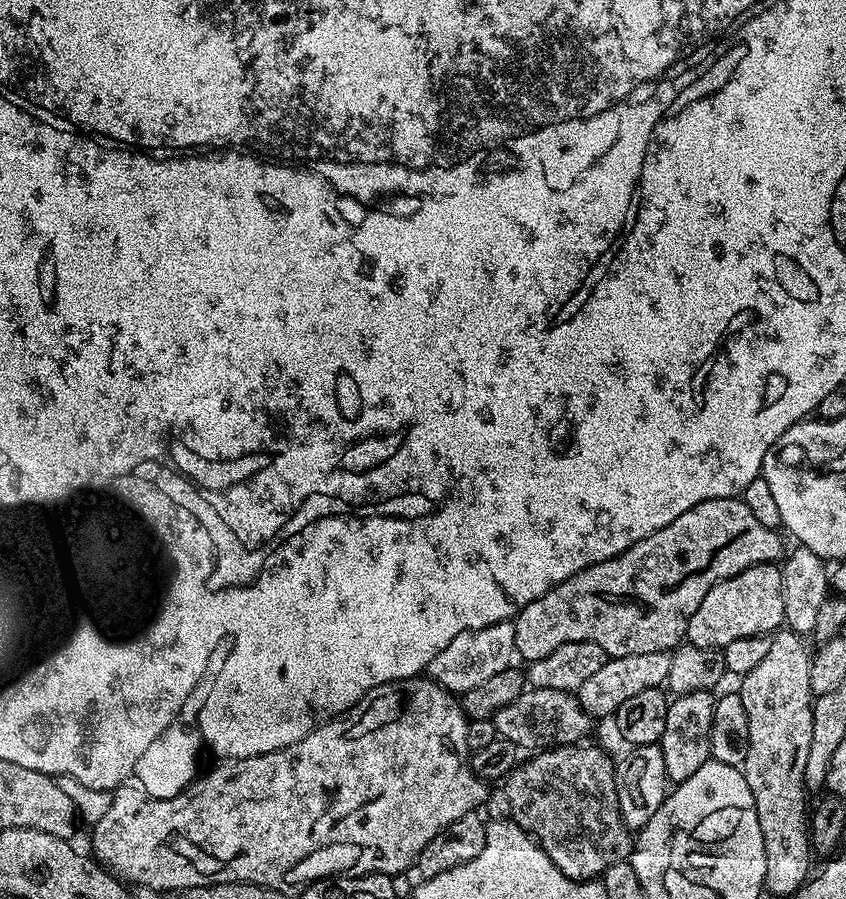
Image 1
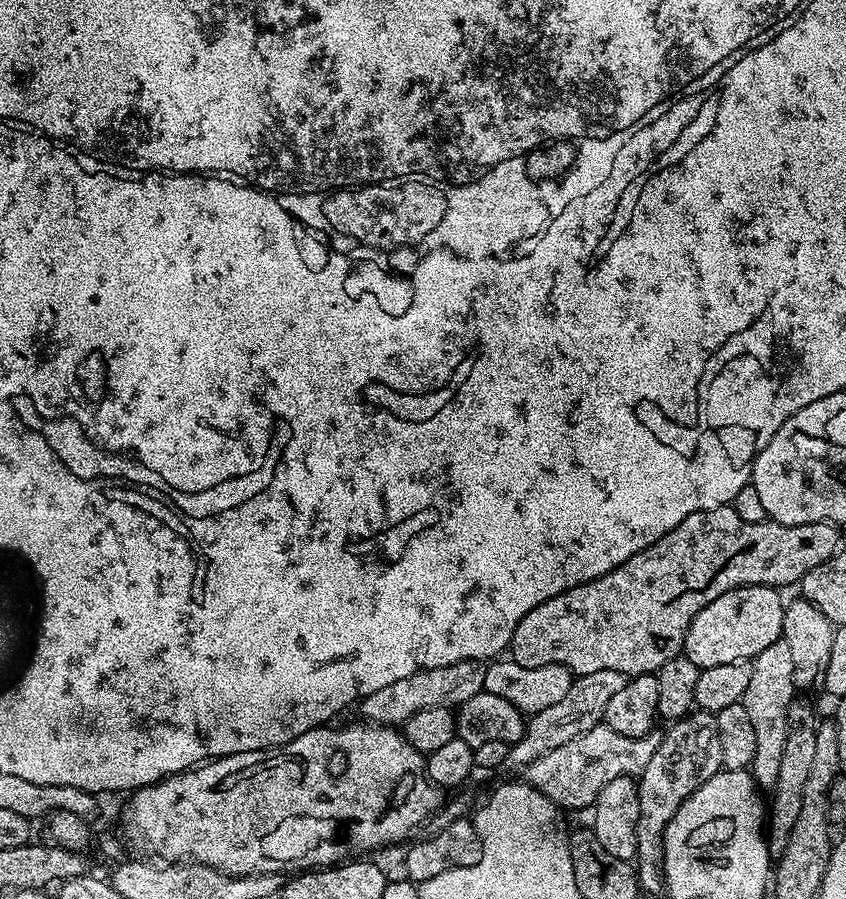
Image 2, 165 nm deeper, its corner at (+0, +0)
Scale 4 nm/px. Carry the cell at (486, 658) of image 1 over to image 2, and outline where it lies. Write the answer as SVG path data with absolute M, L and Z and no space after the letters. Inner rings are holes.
M463 660L441 668L422 668L407 678L398 678L390 686L382 686L382 690L374 690L374 694L363 697L358 708L361 708L367 721L378 726L400 726L409 716L422 710L441 706L459 706L465 704L474 694L484 691L485 665L479 660Z

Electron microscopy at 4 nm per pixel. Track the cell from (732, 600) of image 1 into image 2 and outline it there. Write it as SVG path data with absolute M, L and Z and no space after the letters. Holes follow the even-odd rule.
M747 584L734 590L726 590L726 594L714 598L714 602L710 602L702 610L698 610L694 622L690 622L684 639L683 656L690 662L694 662L694 666L699 669L710 666L724 666L739 660L751 661L758 654L762 654L762 650L766 650L766 646L770 646L774 641L781 639L782 618L784 617L786 600L780 595L781 593L777 589L765 584Z

